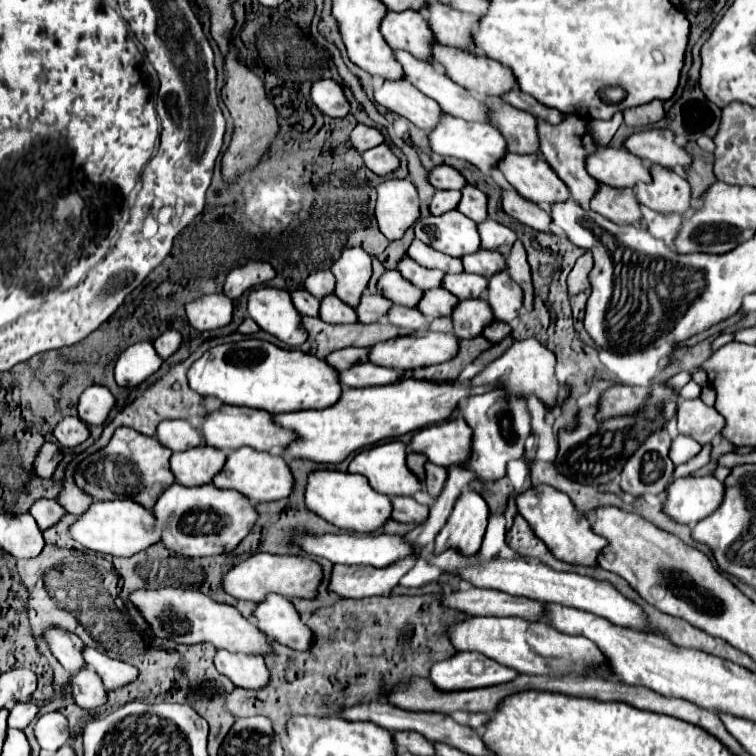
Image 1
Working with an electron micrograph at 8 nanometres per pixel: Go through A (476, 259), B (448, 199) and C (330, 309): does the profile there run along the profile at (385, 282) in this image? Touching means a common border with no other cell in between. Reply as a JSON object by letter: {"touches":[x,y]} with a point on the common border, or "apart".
{"A":"apart","B":"apart","C":"apart"}

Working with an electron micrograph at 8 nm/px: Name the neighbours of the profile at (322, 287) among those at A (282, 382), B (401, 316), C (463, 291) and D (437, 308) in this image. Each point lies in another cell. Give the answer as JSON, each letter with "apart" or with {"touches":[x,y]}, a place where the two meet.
{"A":"apart","B":"apart","C":"apart","D":"apart"}

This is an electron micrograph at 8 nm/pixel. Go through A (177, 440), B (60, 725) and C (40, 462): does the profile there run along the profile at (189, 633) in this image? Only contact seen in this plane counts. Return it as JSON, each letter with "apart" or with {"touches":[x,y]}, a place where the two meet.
{"A":"apart","B":"apart","C":"apart"}

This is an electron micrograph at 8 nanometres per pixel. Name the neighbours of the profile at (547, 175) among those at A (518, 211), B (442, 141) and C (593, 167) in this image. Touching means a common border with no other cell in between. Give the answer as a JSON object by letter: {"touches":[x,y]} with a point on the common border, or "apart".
{"A":{"touches":[525,197]},"B":{"touches":[499,158]},"C":"apart"}

